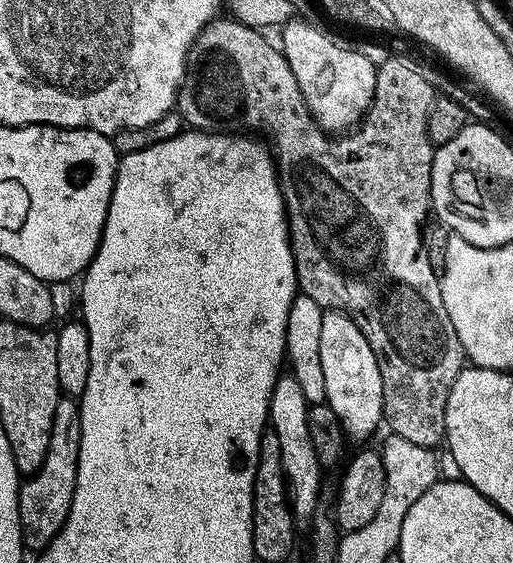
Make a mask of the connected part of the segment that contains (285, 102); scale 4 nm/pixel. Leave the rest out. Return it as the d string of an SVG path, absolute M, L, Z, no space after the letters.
M217 19L208 24L202 31L202 35L194 43L194 47L190 51L188 56L188 71L190 76L184 80L184 85L180 89L180 100L178 102L178 112L184 119L185 126L189 130L199 131L202 133L223 133L225 135L260 135L256 133L265 133L269 137L267 140L270 142L271 148L275 150L274 157L278 162L278 172L280 180L282 182L282 188L284 191L284 205L288 208L288 230L292 235L292 250L296 255L296 284L299 292L305 297L314 299L314 303L321 305L326 311L335 311L338 313L345 313L350 319L354 319L354 323L358 327L358 331L362 331L362 335L366 335L366 343L370 343L370 347L374 351L374 355L378 359L378 371L382 371L382 383L384 384L384 421L386 425L392 428L391 432L397 437L408 440L409 443L415 443L418 447L426 447L427 449L436 451L445 444L448 432L446 431L446 403L450 403L450 391L454 391L454 383L458 383L458 375L466 367L466 358L464 356L464 348L462 347L462 339L458 339L458 331L454 331L454 323L450 323L450 311L446 311L446 299L442 299L442 287L440 286L442 277L436 269L432 266L432 257L428 254L428 249L424 246L424 224L428 221L428 213L433 212L432 208L432 164L436 158L436 149L433 146L431 133L428 130L428 124L431 122L432 112L438 100L438 93L434 86L428 82L428 77L411 61L408 57L396 57L396 55L389 56L388 61L379 66L376 74L376 98L374 103L370 107L370 111L364 116L363 121L360 122L358 128L355 131L349 132L347 135L340 135L333 139L325 130L321 129L320 124L316 122L316 118L312 115L312 109L308 105L308 100L304 97L302 87L298 83L298 79L294 79L294 71L290 71L290 63L285 59L283 52L279 48L276 49L267 41L265 34L258 29L252 29L249 25L244 25L238 20L229 19Z

